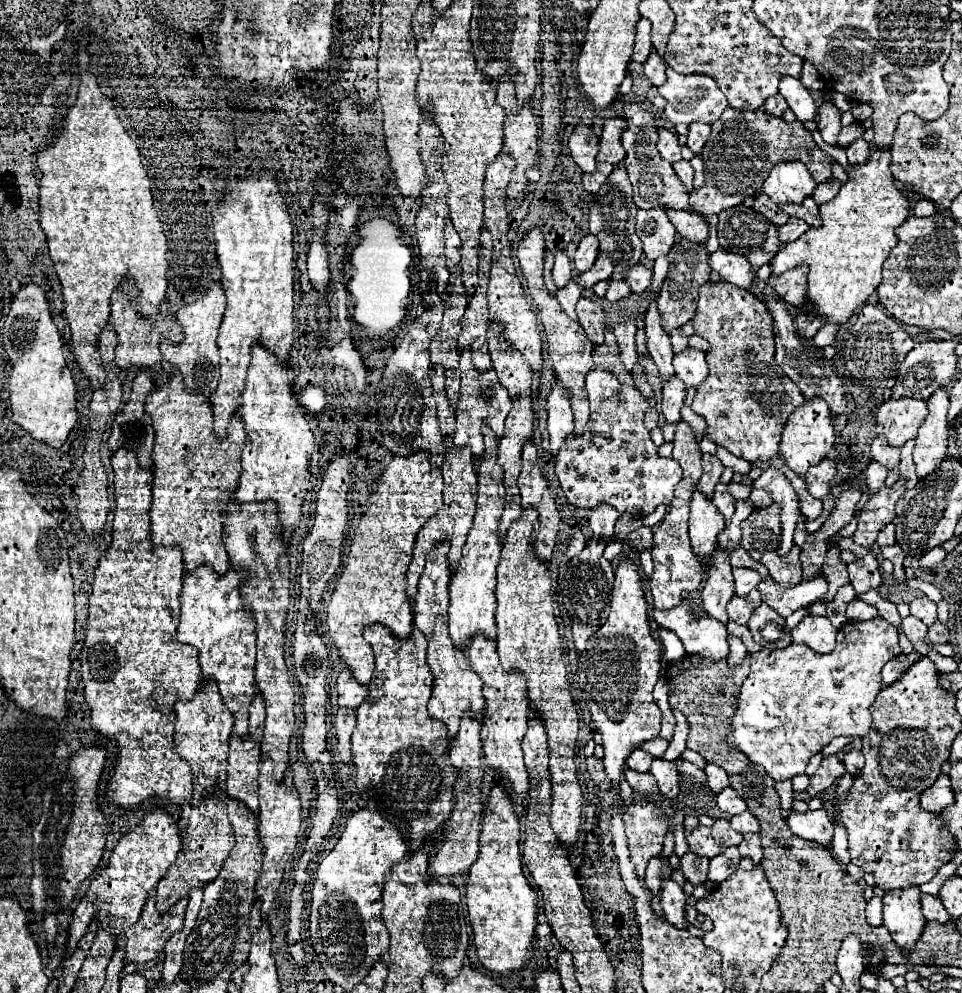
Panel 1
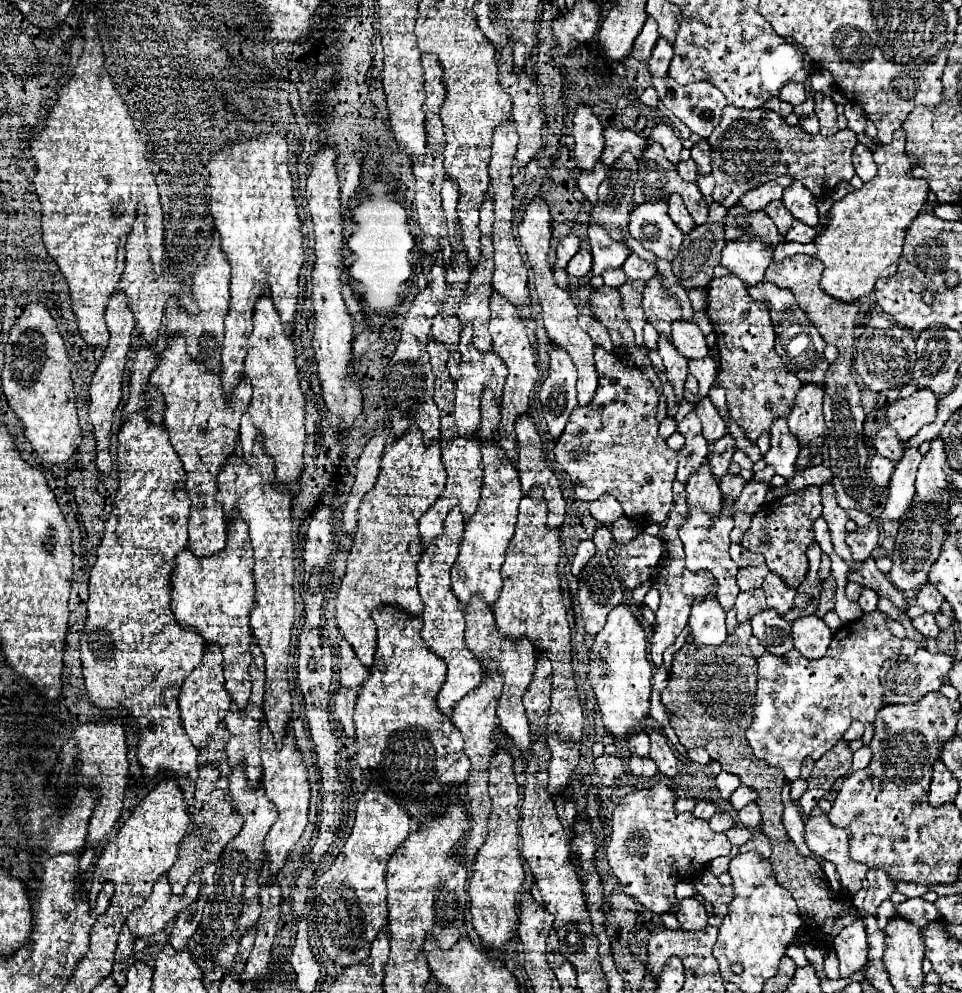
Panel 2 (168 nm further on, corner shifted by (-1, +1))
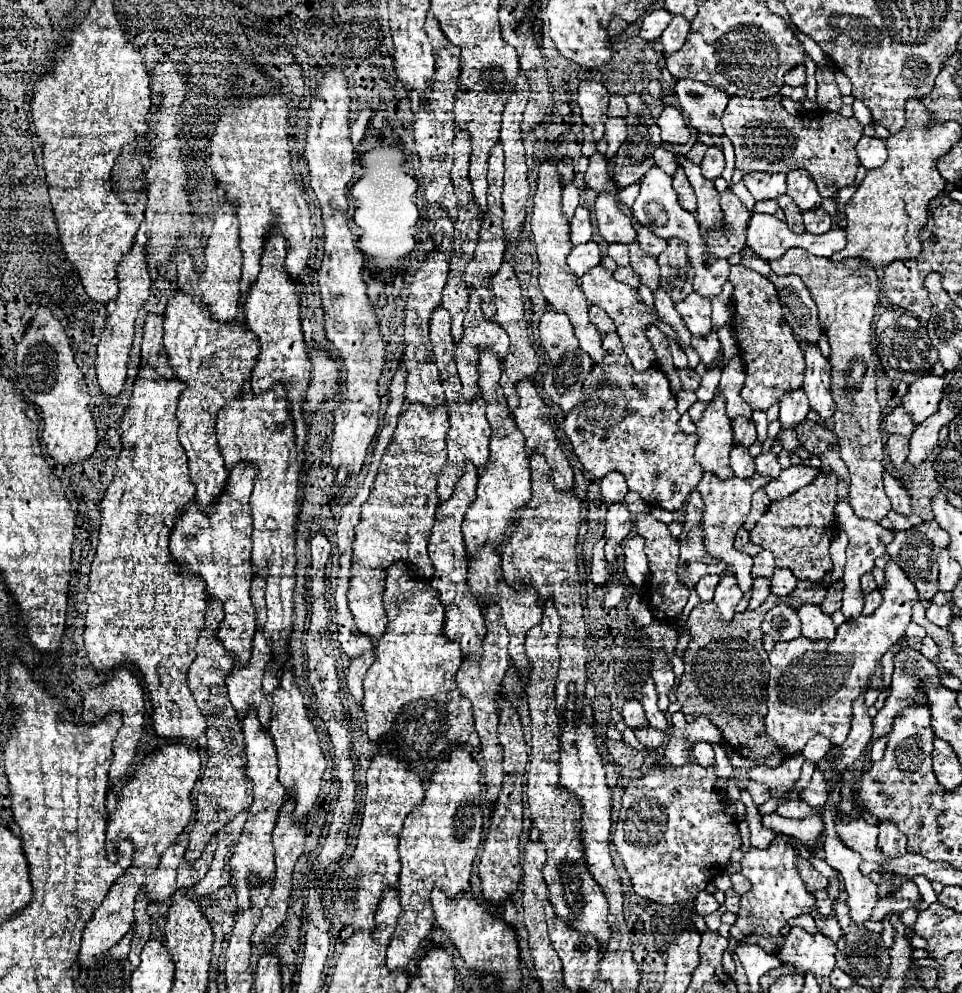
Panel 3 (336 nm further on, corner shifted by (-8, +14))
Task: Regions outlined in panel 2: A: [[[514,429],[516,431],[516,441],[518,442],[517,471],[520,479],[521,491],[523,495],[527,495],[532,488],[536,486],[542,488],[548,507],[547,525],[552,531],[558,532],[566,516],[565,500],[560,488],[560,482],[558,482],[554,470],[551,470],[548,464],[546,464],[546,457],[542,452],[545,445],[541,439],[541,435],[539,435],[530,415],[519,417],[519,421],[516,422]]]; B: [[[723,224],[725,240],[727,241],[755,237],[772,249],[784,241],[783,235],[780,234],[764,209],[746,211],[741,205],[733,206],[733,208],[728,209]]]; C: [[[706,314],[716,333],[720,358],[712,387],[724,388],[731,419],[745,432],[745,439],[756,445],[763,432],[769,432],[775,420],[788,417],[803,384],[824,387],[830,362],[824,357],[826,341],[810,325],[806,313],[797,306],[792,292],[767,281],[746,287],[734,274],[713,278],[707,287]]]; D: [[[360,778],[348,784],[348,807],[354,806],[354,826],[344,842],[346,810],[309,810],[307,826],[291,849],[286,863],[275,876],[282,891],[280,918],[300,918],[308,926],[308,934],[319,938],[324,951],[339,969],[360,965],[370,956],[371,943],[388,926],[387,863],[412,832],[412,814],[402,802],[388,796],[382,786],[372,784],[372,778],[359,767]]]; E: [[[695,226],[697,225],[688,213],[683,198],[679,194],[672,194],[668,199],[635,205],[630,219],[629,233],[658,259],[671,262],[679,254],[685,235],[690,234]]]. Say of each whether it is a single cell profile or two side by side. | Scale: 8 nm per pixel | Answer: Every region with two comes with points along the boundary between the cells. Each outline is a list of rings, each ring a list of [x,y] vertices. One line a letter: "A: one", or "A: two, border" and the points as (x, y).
A: one
B: one
C: two, border (747, 287), (747, 293), (767, 307), (774, 333), (774, 350), (783, 365), (802, 385)
D: one
E: two, border (667, 199), (667, 213), (669, 217), (685, 234)

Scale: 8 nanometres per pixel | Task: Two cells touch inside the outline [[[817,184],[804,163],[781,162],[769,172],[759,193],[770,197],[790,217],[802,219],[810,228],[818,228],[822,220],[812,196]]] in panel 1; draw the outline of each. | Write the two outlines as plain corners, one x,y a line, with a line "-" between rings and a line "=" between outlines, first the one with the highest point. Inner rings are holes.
781,162
769,172
759,193
767,195
776,204
801,203
813,195
817,184
804,163
=
813,196
807,197
801,203
781,203
778,207
790,217
802,219
809,224
810,228
818,228
822,224
819,208

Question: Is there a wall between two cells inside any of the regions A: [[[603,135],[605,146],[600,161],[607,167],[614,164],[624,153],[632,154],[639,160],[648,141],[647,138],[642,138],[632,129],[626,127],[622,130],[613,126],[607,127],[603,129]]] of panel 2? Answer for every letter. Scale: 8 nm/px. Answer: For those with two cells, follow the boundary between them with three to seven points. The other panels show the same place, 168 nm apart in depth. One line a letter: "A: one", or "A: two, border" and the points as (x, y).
A: one

